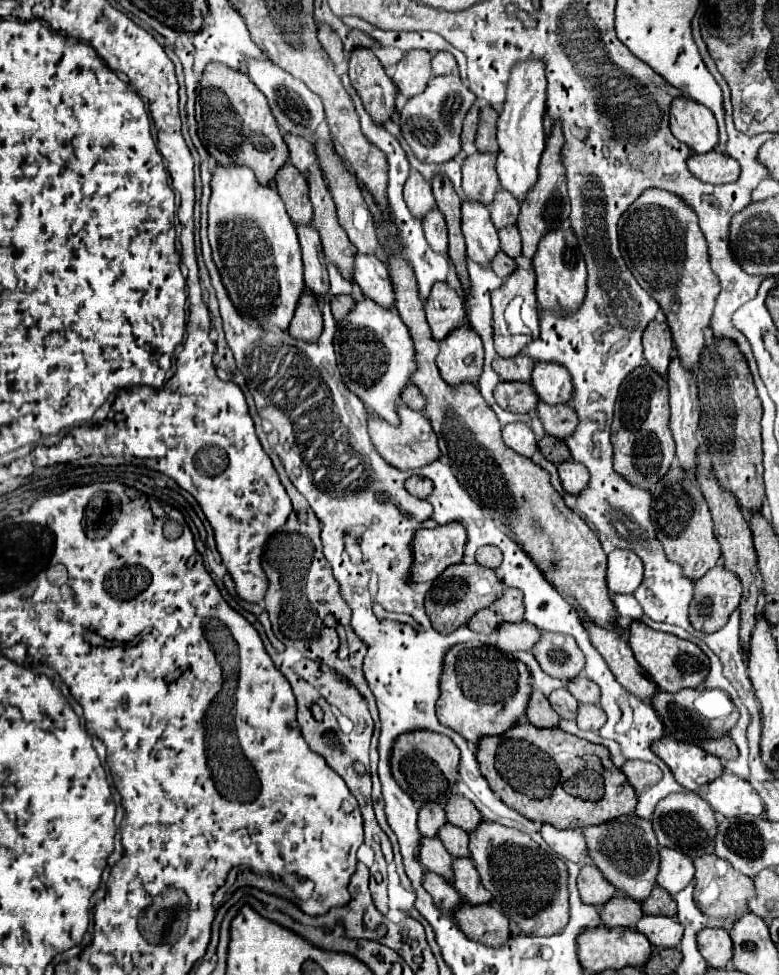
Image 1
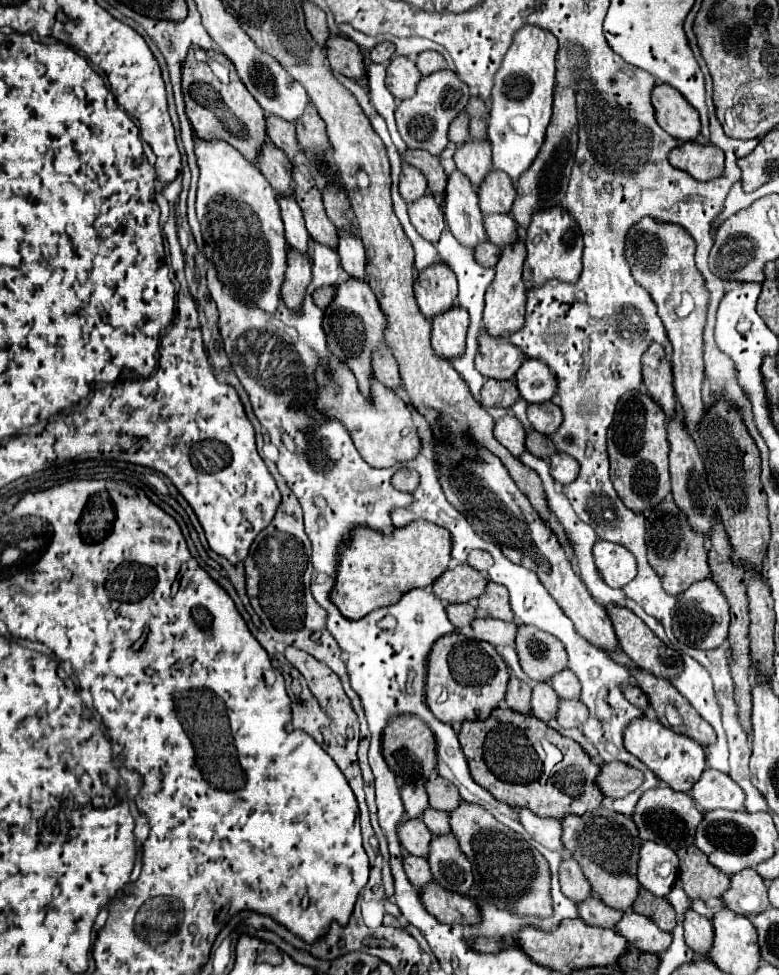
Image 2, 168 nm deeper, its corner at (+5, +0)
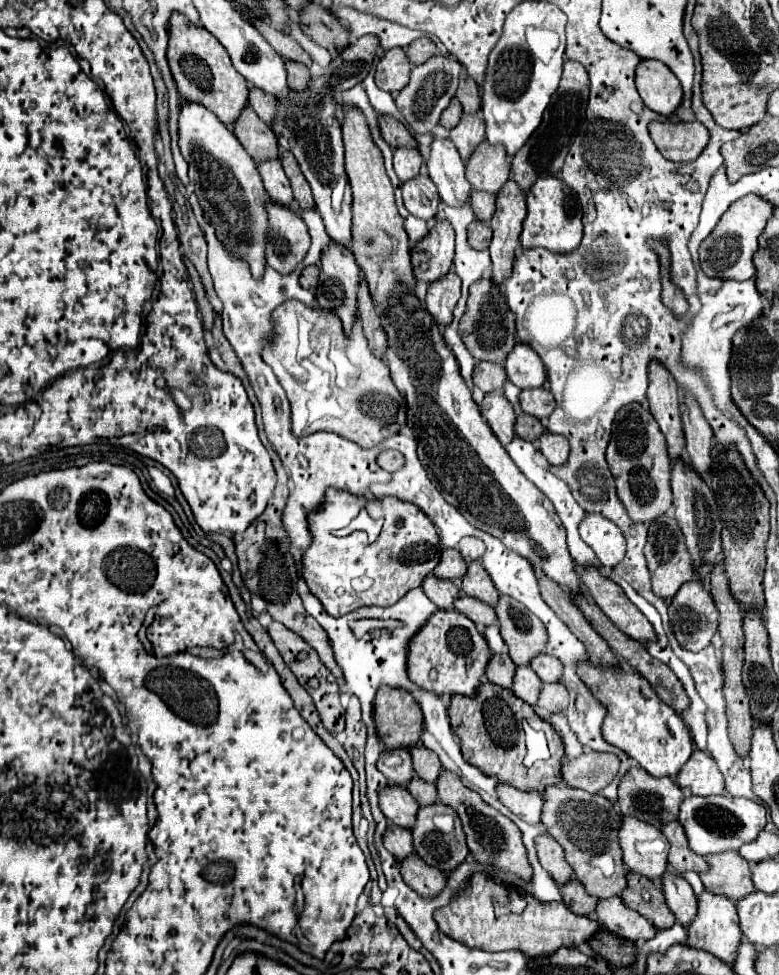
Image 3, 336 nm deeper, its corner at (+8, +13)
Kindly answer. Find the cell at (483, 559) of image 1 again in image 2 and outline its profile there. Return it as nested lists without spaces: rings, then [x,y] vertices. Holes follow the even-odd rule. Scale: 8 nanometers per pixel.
[[[472,550],[468,554],[468,564],[472,568],[476,568],[478,572],[486,572],[492,566],[492,556],[488,552],[484,552],[484,550]]]

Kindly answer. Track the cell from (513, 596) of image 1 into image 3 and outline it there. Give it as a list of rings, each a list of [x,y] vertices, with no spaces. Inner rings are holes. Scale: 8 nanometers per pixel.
[[[477,561],[469,563],[469,571],[467,571],[467,575],[463,577],[461,583],[463,583],[461,589],[467,595],[471,595],[471,597],[475,597],[475,599],[479,599],[487,605],[497,605],[499,593],[497,593],[489,573],[483,569],[481,563],[477,563]]]

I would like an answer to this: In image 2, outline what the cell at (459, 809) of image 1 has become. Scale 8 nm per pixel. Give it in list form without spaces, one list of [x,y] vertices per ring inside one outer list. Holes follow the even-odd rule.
[[[442,776],[430,778],[426,782],[426,792],[428,792],[430,806],[438,808],[438,810],[444,810],[444,812],[454,810],[454,806],[458,806],[458,802],[462,800],[460,794],[458,794],[458,788]]]

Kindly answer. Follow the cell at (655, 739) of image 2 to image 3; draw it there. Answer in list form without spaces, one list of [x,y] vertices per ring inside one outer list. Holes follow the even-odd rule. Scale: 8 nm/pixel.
[[[597,663],[581,665],[579,675],[591,687],[593,695],[607,707],[603,721],[603,737],[611,745],[623,749],[653,777],[675,777],[693,753],[691,733],[683,719],[651,689],[651,685],[635,671],[603,669]]]

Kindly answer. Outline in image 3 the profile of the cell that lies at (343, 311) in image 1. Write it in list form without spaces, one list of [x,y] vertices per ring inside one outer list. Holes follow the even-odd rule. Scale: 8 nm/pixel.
[[[315,265],[305,267],[305,269],[303,269],[303,275],[301,275],[301,279],[299,279],[299,283],[301,283],[305,289],[315,291],[315,287],[317,287],[317,283],[319,283],[319,267],[315,267]]]

